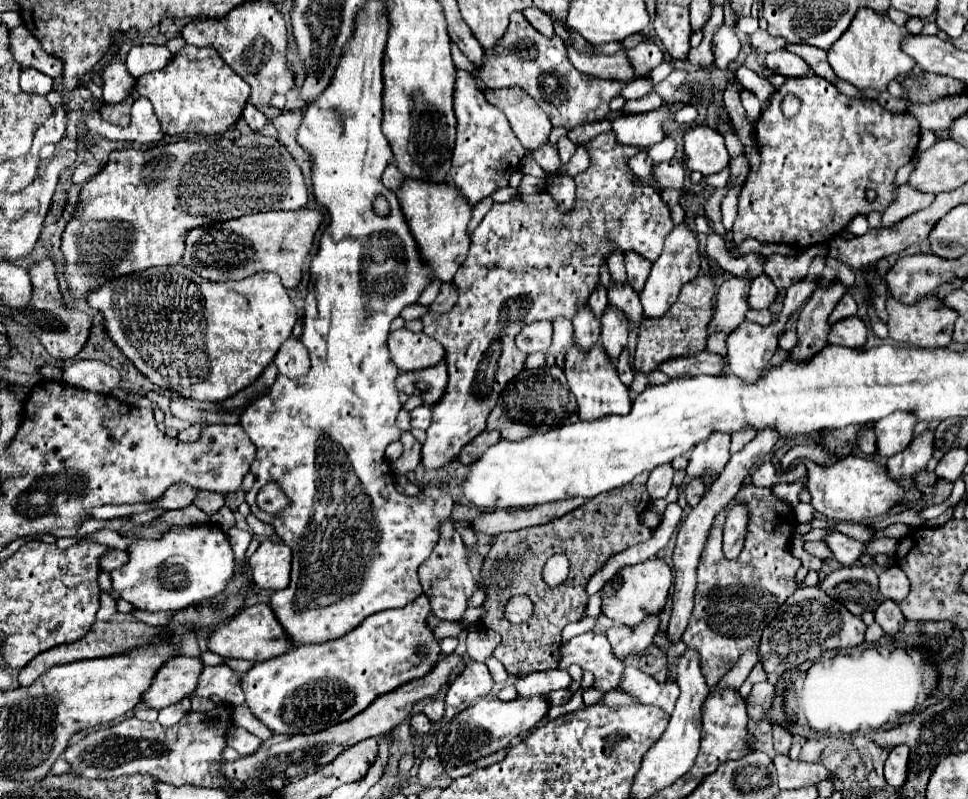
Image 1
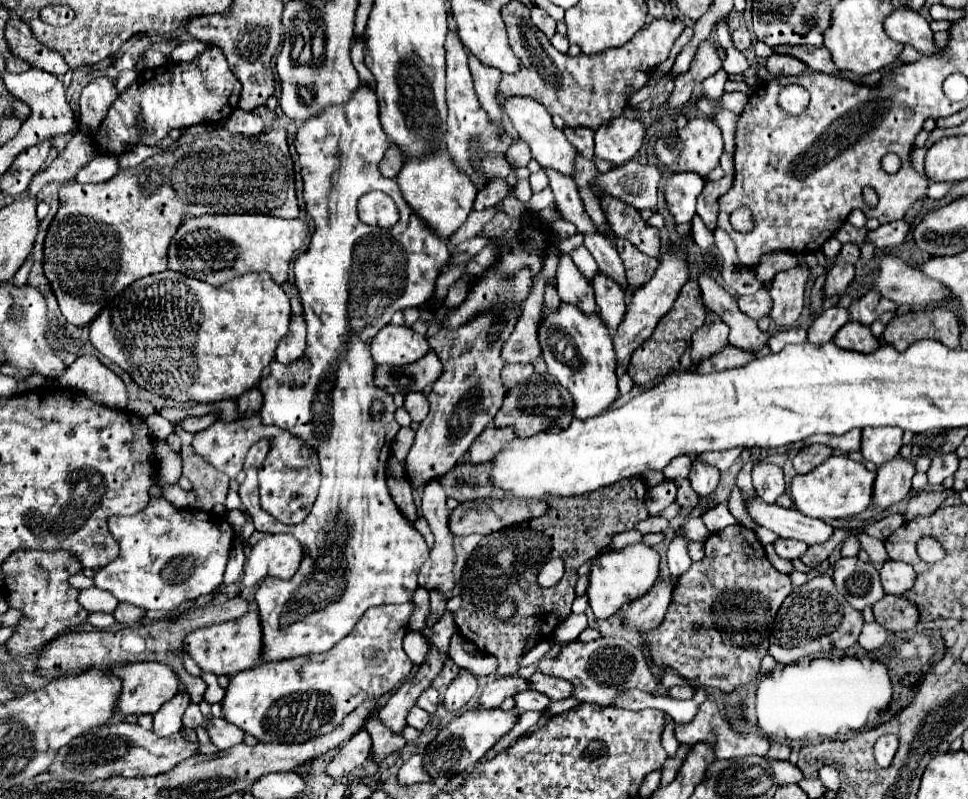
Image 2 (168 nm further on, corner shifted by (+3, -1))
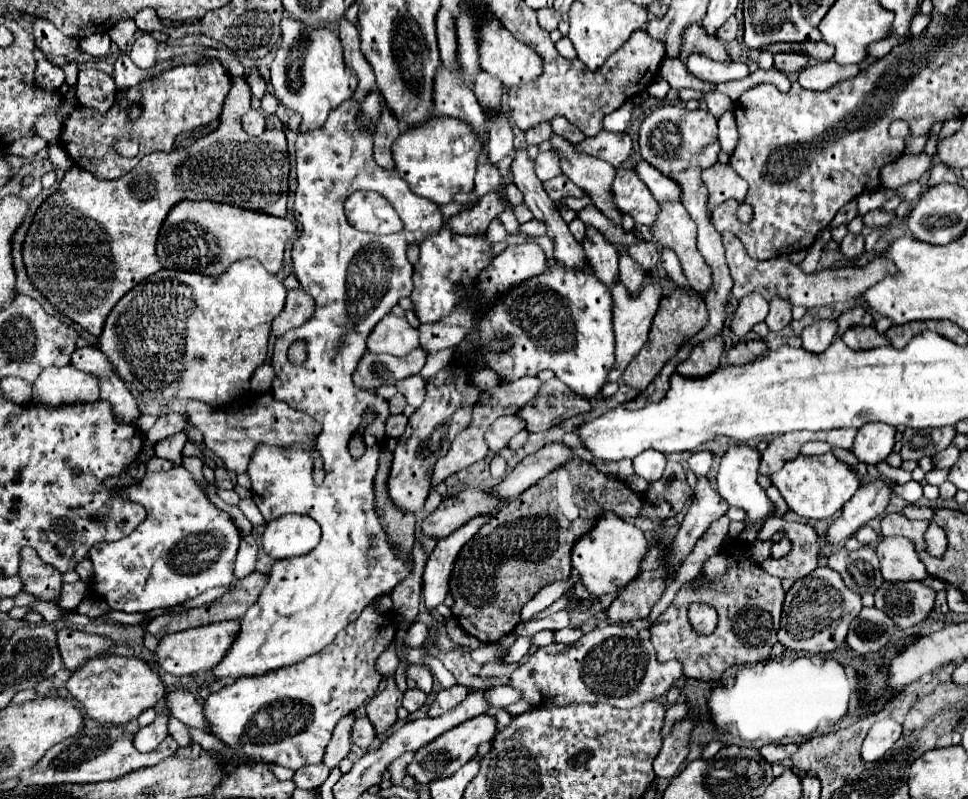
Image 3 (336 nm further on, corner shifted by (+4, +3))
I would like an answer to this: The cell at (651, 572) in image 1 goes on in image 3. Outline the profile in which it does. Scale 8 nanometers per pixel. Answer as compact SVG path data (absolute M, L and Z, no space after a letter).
M603 514L599 522L575 542L575 550L571 550L571 564L579 572L585 588L593 598L601 598L603 594L621 592L637 574L639 564L647 554L647 540L643 532L627 520L621 520L617 514Z

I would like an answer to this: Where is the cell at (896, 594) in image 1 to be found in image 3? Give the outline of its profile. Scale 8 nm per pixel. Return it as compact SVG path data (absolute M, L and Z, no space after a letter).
M881 538L877 544L877 556L885 580L925 580L929 576L909 538Z

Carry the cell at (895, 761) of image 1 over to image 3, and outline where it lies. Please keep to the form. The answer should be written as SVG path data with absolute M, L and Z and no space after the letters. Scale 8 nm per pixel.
M885 718L885 720L877 722L869 730L869 734L863 742L863 750L861 750L863 760L865 762L875 762L877 758L881 758L899 740L901 730L903 730L903 726L895 720L891 720L891 718Z

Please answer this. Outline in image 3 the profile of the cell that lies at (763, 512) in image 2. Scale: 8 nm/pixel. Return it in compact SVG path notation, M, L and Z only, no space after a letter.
M733 444L727 448L727 452L721 456L719 470L717 470L717 492L727 500L731 506L739 506L747 512L745 524L753 524L761 518L769 518L773 514L773 504L767 498L765 490L757 484L757 468L759 468L761 454L757 448L749 444Z

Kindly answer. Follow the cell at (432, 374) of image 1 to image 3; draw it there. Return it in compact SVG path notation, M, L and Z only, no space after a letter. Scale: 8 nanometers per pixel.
M415 348L403 358L395 358L391 354L373 354L367 352L359 360L359 366L355 368L353 382L361 390L375 390L383 384L395 384L397 380L403 380L407 376L419 374L425 364L425 350Z

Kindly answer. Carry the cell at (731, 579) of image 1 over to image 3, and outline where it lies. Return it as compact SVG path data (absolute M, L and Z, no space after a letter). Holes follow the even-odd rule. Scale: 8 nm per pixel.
M745 546L735 548L733 564L715 582L707 584L703 590L689 590L685 584L675 596L673 604L665 614L661 614L651 626L651 642L657 650L657 660L679 660L683 664L683 676L697 680L719 680L721 674L733 666L745 666L753 662L769 660L771 648L777 644L777 630L781 620L781 608L785 600L785 590L781 588L781 578L773 578L749 562L749 552ZM693 602L713 606L719 614L719 622L713 634L703 636L687 628L687 608Z

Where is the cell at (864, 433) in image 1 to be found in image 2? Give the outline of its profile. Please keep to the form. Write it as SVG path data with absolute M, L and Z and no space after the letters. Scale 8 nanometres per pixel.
M850 430L848 434L836 438L836 436L828 436L828 434L816 434L814 438L808 438L806 444L824 444L832 450L840 450L840 452L854 452L860 450L860 438L862 438L862 430Z

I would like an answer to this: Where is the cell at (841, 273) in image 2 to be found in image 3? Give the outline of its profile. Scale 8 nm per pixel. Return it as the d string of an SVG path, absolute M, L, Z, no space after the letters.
M847 234L841 242L841 250L849 260L859 256L863 252L863 246L865 246L865 236L863 234Z

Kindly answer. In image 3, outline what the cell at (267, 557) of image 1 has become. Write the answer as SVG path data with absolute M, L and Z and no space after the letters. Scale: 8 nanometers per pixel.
M283 514L283 518L275 518L269 522L263 534L263 550L277 558L291 558L299 554L307 554L313 546L319 544L321 530L313 518L307 514Z

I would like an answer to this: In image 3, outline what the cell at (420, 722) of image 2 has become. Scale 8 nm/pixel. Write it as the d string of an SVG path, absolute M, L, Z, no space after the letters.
M409 688L409 690L403 694L403 708L405 708L407 712L415 712L415 710L419 710L419 708L423 706L425 698L427 698L427 694L423 694L423 690L419 690L419 688Z

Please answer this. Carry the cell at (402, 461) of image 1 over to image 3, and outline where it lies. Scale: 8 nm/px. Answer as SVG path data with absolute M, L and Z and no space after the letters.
M391 414L387 418L387 436L389 438L399 438L405 432L407 426L407 416L405 414Z

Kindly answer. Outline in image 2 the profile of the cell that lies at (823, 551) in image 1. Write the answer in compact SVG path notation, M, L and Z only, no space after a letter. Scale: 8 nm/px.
M778 538L774 542L774 548L776 548L776 554L780 558L794 560L794 558L800 558L808 550L808 544L800 542L800 540L784 540L784 538Z

